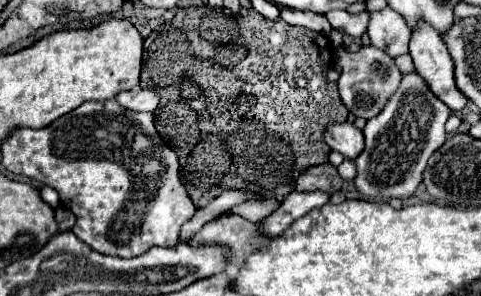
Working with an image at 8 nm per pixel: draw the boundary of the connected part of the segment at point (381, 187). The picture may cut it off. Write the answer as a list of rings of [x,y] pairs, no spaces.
[[[417,73],[403,75],[397,93],[387,101],[385,109],[377,117],[367,121],[363,129],[365,151],[355,159],[357,191],[375,201],[413,197],[417,185],[421,183],[427,159],[447,141],[445,121],[449,115],[451,109],[447,109],[447,105],[429,91]]]

